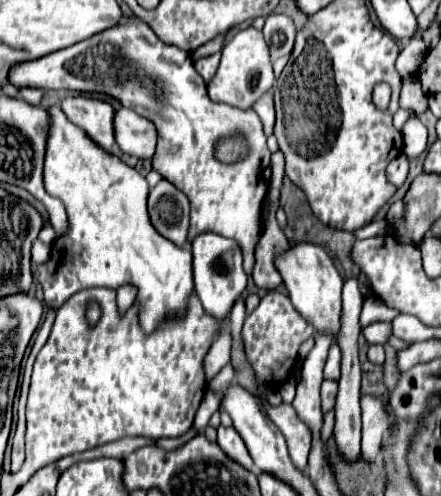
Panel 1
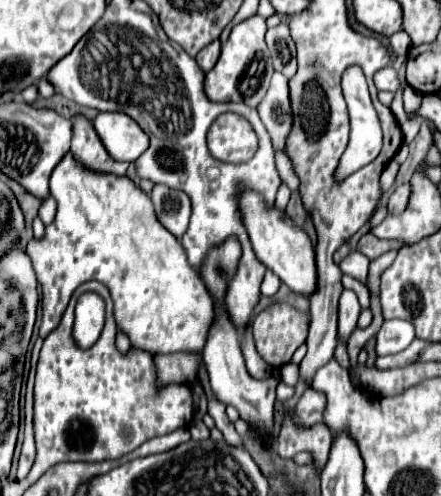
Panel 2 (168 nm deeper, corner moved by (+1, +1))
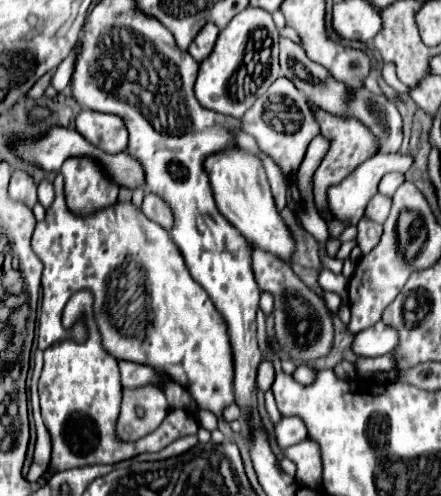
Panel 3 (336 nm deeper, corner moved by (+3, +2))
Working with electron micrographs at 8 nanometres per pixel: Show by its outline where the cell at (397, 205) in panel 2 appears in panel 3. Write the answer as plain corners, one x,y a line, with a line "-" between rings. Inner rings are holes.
376,194
370,202
368,202
368,208
366,208
366,212
364,212
364,216
366,218
370,218
370,220
386,220
388,218
388,212
390,212
390,198
386,198
386,196
382,196
382,194

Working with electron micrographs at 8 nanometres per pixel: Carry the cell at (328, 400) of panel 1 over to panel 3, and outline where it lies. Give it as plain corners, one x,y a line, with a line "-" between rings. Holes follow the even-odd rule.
282,418
280,424
276,424
274,434
276,434
276,442
278,442
280,450
294,446
308,436
304,432
304,424
300,424
300,420
296,420
296,418

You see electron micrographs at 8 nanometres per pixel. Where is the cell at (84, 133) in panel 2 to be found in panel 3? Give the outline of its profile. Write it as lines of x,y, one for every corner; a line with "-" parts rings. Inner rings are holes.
68,158
60,172
64,176
66,204
76,216
90,216
116,204
118,186
102,174
94,160

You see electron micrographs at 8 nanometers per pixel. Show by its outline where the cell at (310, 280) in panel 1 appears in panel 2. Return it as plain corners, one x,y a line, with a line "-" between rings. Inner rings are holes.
244,191
242,197
240,197
240,209
242,209
242,219
244,219
244,225
248,229
248,235
250,235
250,241
252,241
252,247
254,247
256,257
270,271
274,271
280,277
280,281
290,291
294,291
294,293
304,295
304,297
310,299
316,293
316,289
318,289
316,253
314,253
314,247
312,247
310,237
300,227
296,227
286,217
286,213
276,211
274,207
268,209
262,203
262,197
258,197
256,193

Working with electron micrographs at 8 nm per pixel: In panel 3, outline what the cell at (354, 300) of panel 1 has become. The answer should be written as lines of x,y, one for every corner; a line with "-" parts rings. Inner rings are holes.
322,268
322,270
320,270
320,274
318,274
318,284
320,284
324,290
336,292
340,298
346,298
346,296
348,296
348,280
346,280
342,274
330,272
328,268

